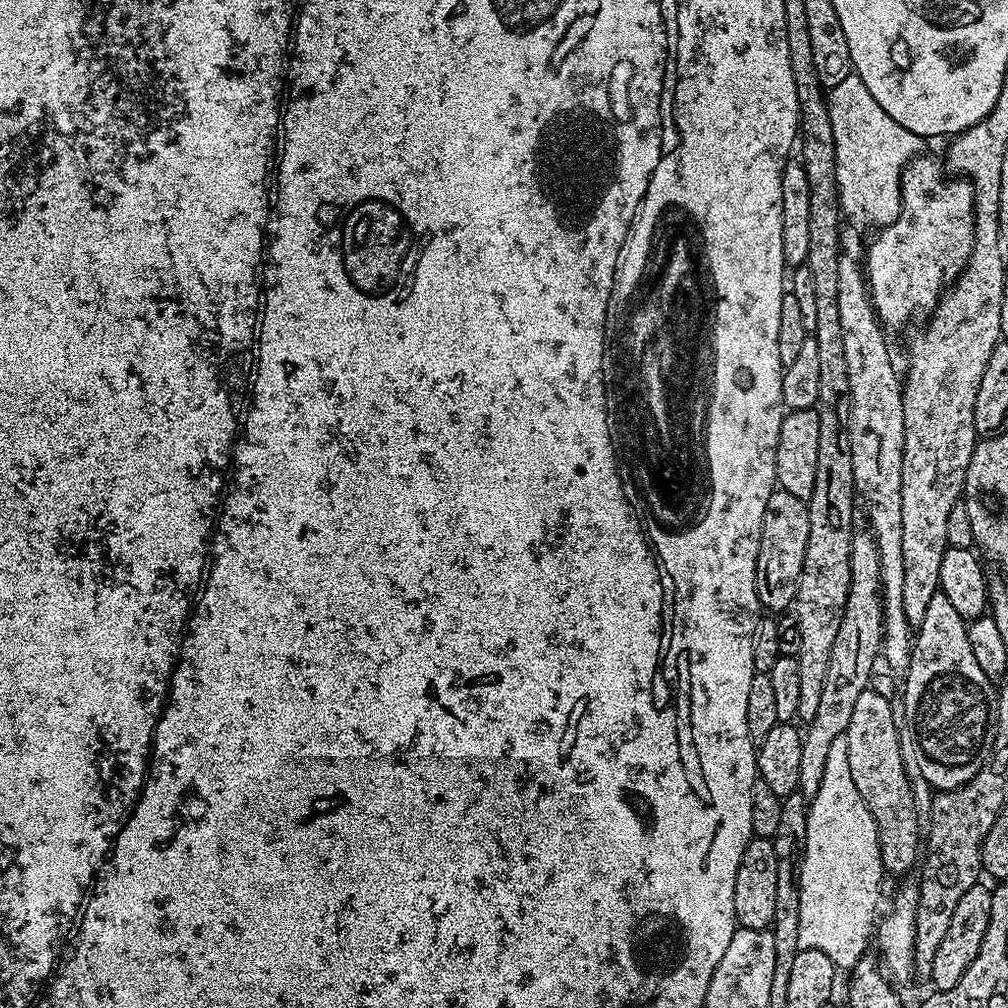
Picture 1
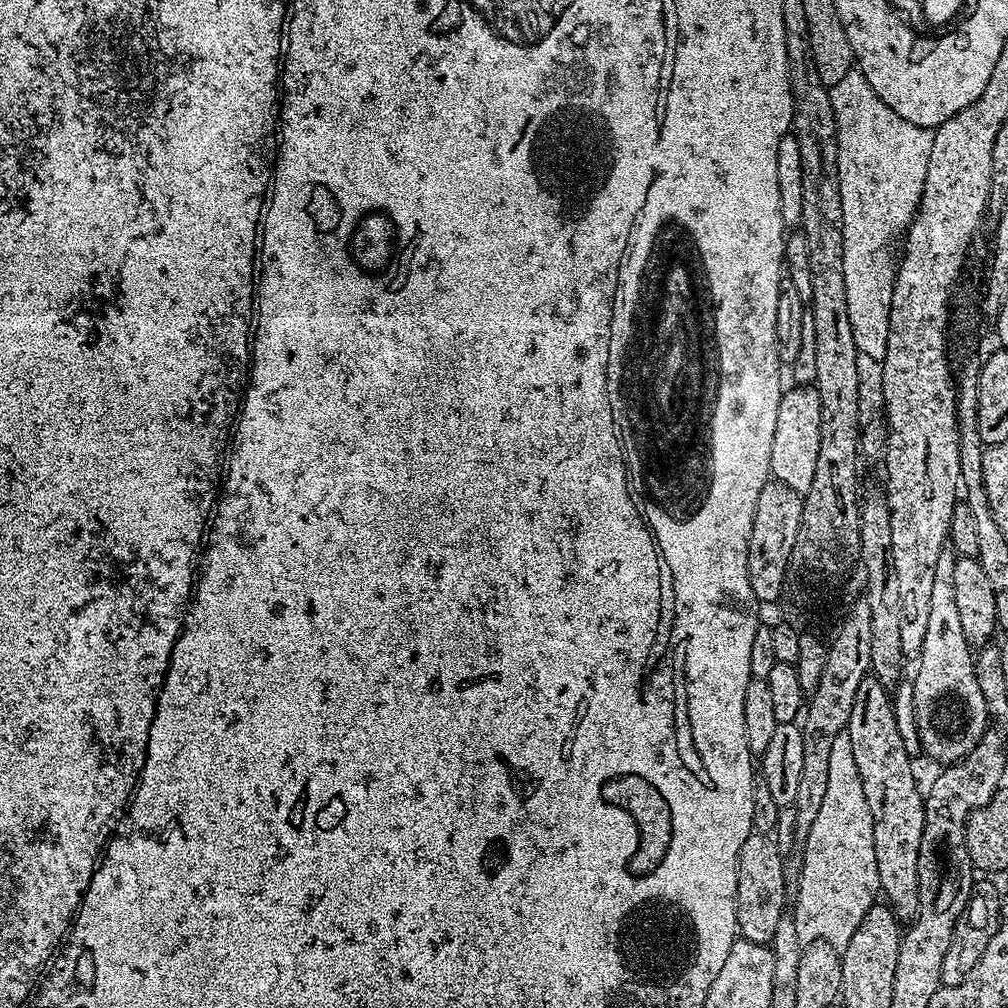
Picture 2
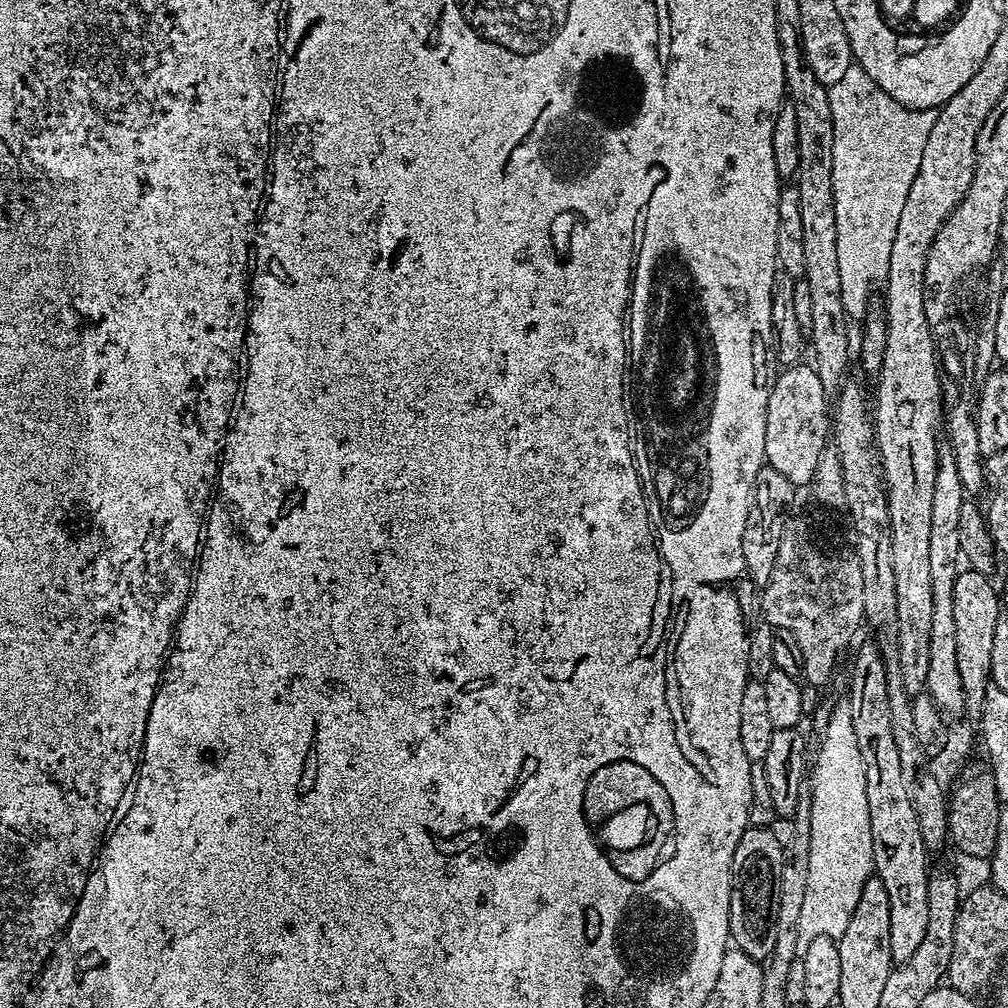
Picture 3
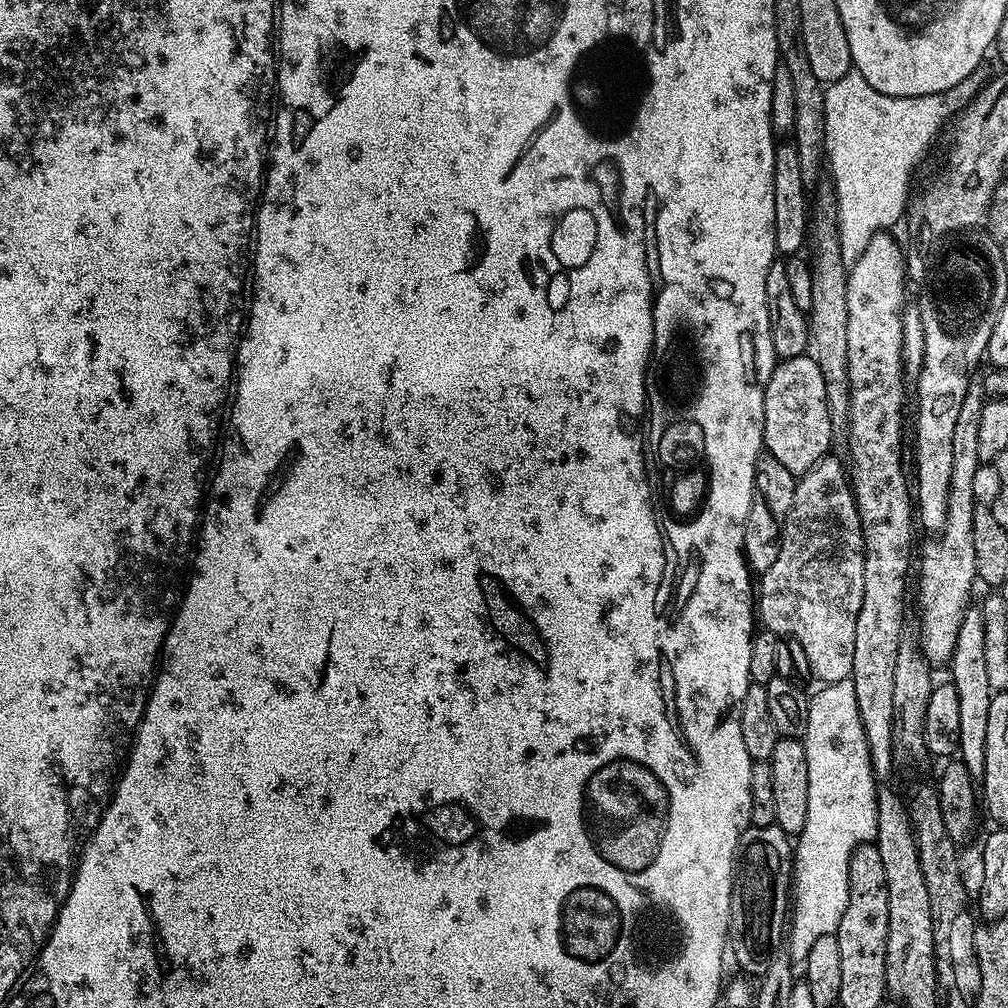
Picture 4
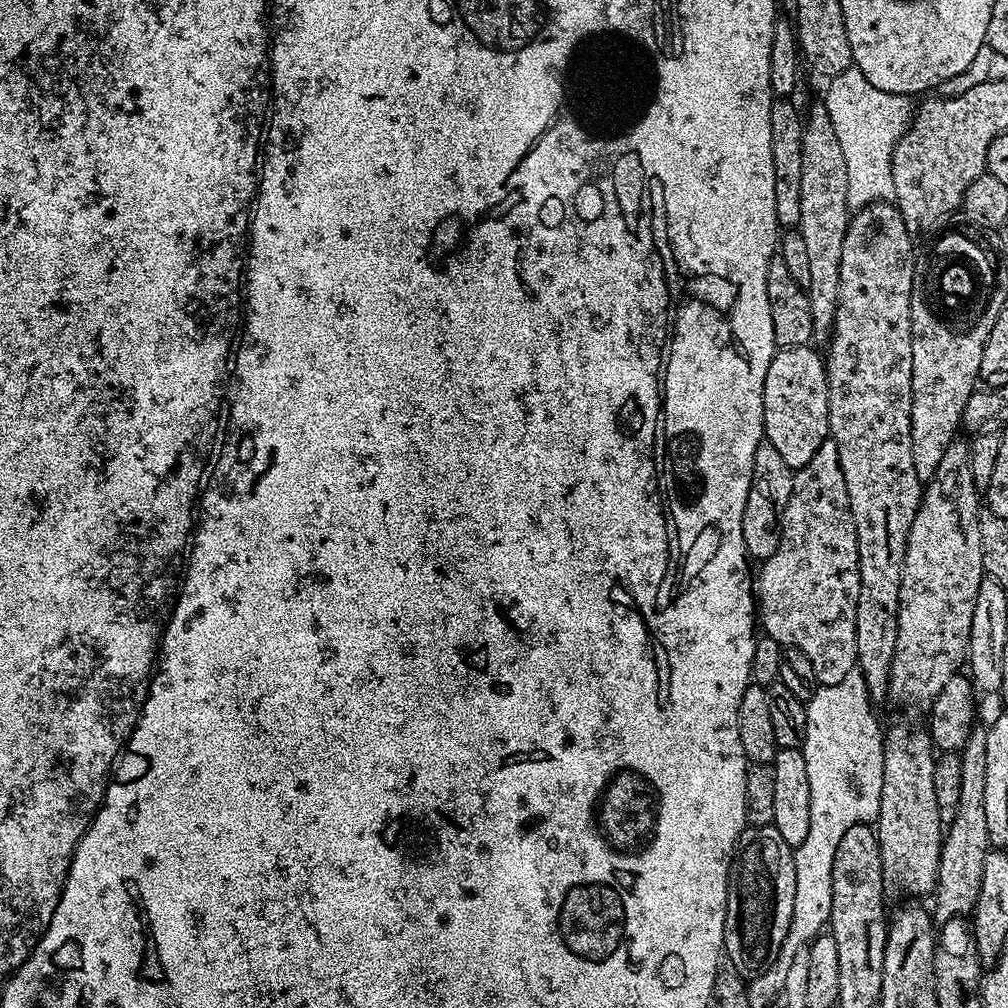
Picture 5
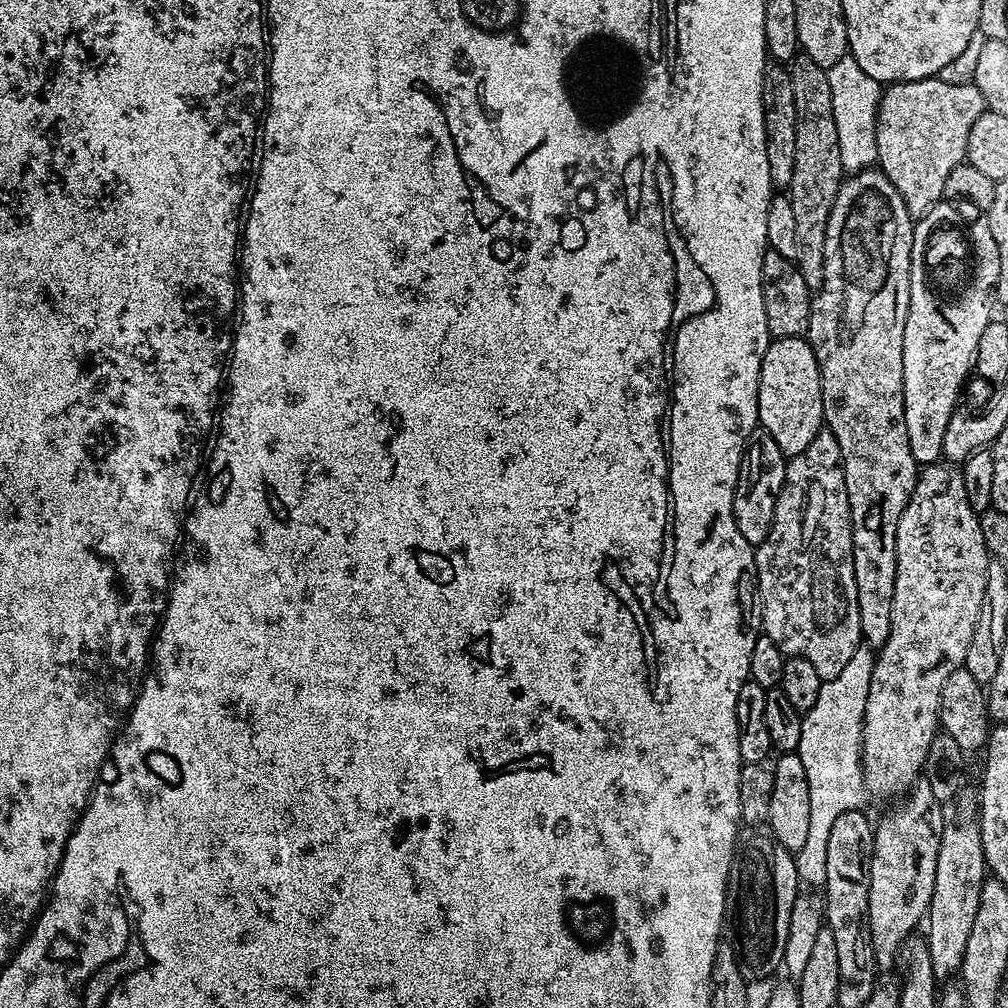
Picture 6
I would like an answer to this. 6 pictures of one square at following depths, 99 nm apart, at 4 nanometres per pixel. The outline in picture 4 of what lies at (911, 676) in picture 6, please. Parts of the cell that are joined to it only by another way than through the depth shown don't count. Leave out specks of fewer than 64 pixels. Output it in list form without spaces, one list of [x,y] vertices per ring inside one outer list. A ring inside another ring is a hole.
[[[976,378],[969,383],[966,390],[966,398],[962,402],[962,411],[958,414],[958,423],[954,426],[954,474],[951,475],[950,482],[950,498],[948,499],[948,517],[946,518],[946,527],[944,531],[939,533],[937,544],[928,544],[924,548],[924,557],[919,557],[918,566],[920,562],[920,625],[918,625],[918,631],[920,633],[920,647],[924,649],[924,657],[928,660],[928,663],[933,666],[939,666],[939,664],[947,665],[951,661],[954,654],[954,642],[958,642],[958,629],[962,626],[962,618],[967,614],[970,607],[970,601],[968,599],[972,596],[972,583],[977,583],[978,577],[976,575],[976,559],[974,558],[974,538],[972,537],[972,527],[974,526],[974,510],[978,507],[978,500],[975,500],[972,495],[976,492],[976,471],[982,468],[982,462],[978,458],[978,425],[982,419],[982,410],[986,403],[986,393],[984,391],[983,379]]]

